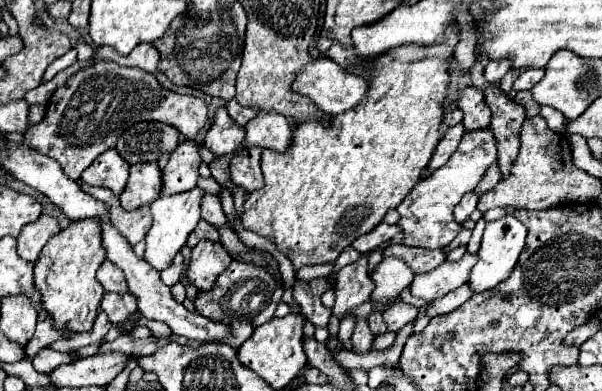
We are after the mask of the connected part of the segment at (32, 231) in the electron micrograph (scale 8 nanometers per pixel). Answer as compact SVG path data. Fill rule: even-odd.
M42 215L40 221L24 227L18 235L18 255L26 261L36 261L42 247L48 243L48 239L52 235L56 235L56 231L60 231L60 225L54 217L50 215Z

